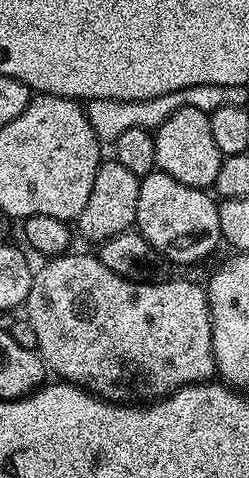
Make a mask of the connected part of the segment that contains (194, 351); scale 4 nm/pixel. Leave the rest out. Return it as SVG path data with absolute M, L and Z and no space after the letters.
M69 251L59 257L54 257L43 262L41 269L37 268L32 274L32 286L30 295L24 302L22 309L26 314L26 320L30 327L34 327L34 335L38 335L36 349L43 359L45 366L52 369L61 381L67 381L70 385L76 385L100 397L103 401L117 403L151 403L169 397L171 393L177 393L187 385L198 385L207 382L217 376L216 360L212 350L212 316L208 313L208 294L203 284L195 285L192 281L156 281L151 285L148 279L129 279L110 271L100 262L99 256L88 253L75 253Z

